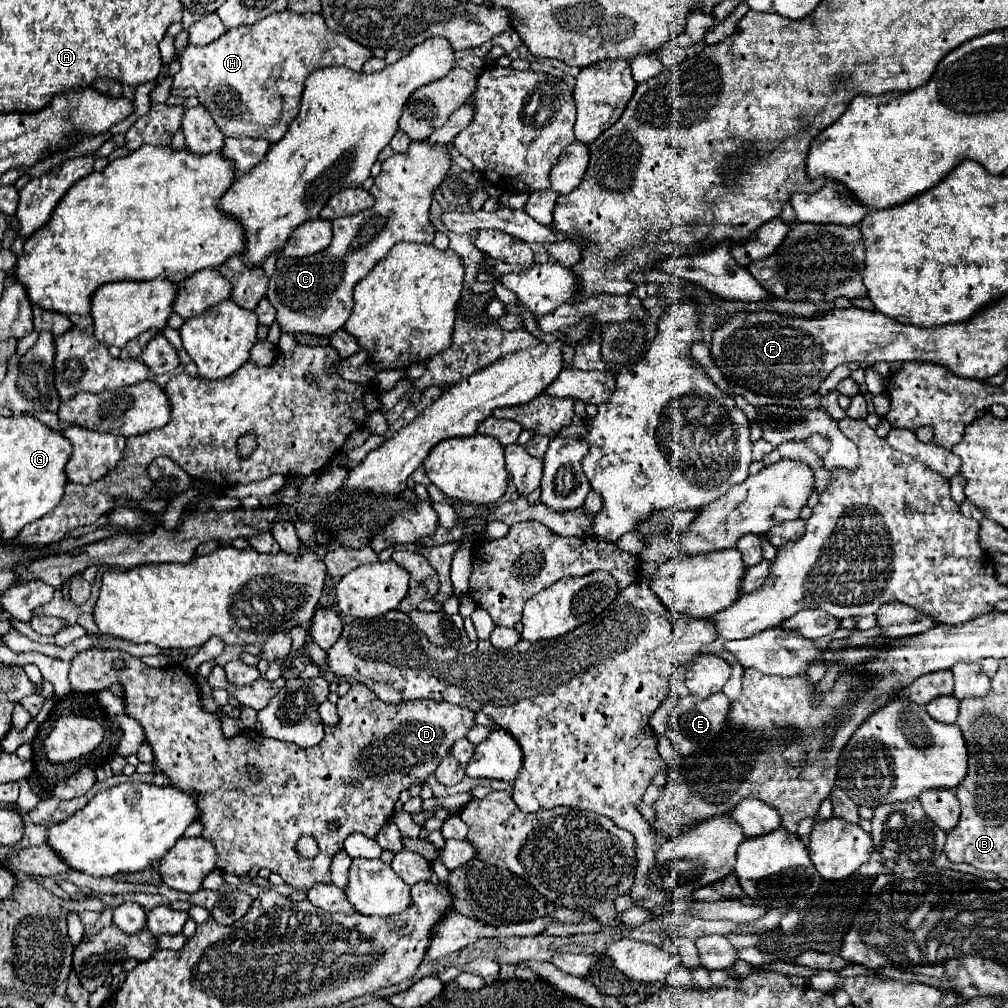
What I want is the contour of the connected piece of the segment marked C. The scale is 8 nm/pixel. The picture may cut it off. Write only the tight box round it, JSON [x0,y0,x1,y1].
[266,142,450,336]

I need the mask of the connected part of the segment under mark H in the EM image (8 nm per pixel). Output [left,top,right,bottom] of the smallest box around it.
[172,10,372,144]

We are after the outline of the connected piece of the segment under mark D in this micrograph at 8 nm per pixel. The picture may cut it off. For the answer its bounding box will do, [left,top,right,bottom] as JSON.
[70,648,476,888]

